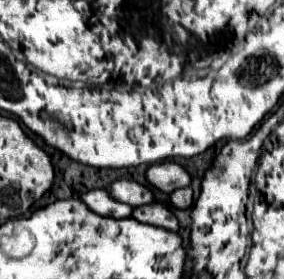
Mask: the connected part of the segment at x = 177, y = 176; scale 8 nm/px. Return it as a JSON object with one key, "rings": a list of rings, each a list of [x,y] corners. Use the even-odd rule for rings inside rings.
{"rings":[[[164,161],[164,163],[152,165],[148,169],[146,177],[154,187],[158,187],[164,193],[172,193],[174,189],[190,185],[188,171],[182,165],[174,163],[174,161]]]}

